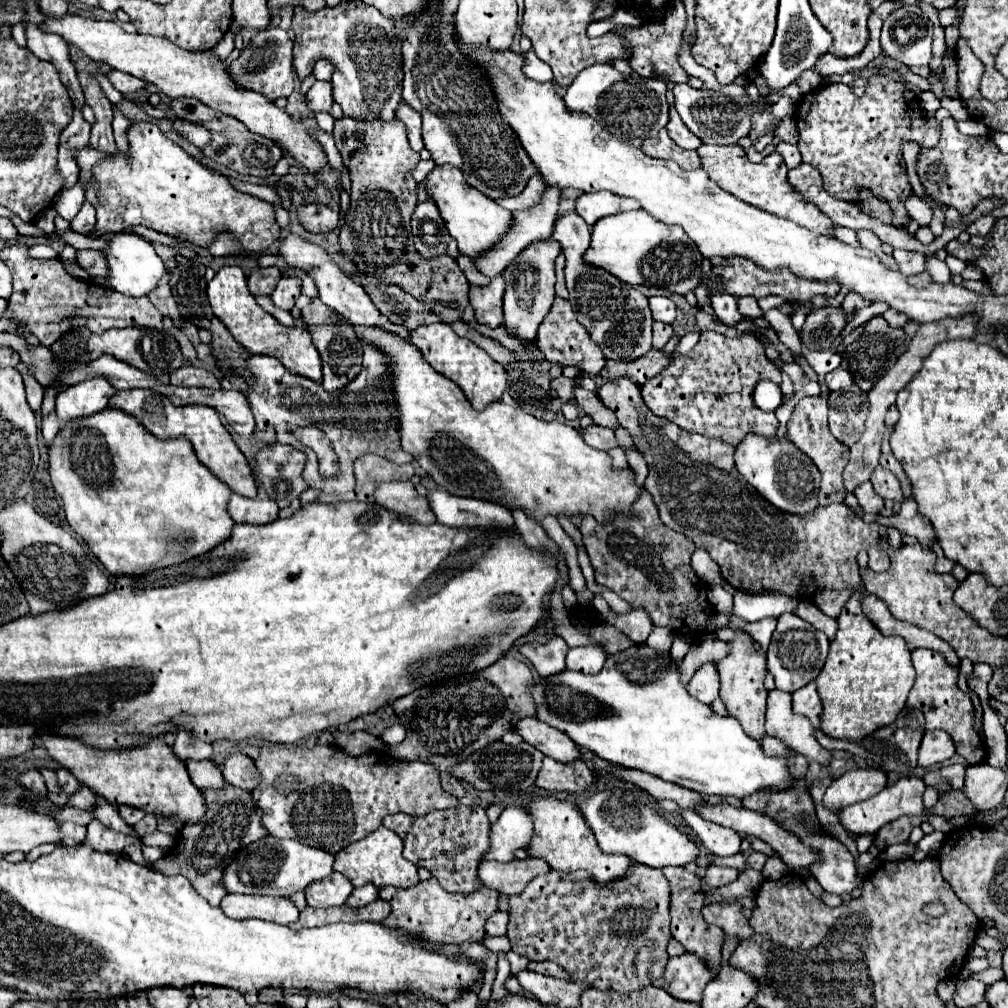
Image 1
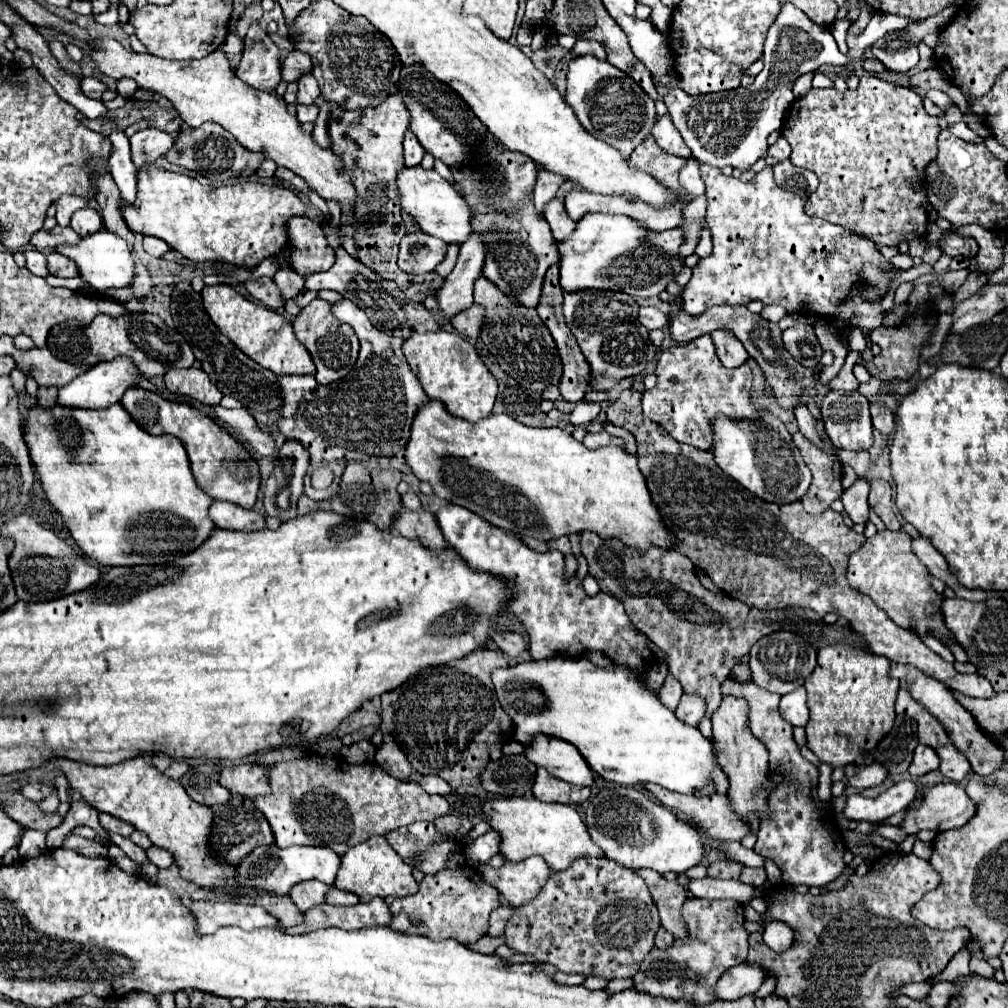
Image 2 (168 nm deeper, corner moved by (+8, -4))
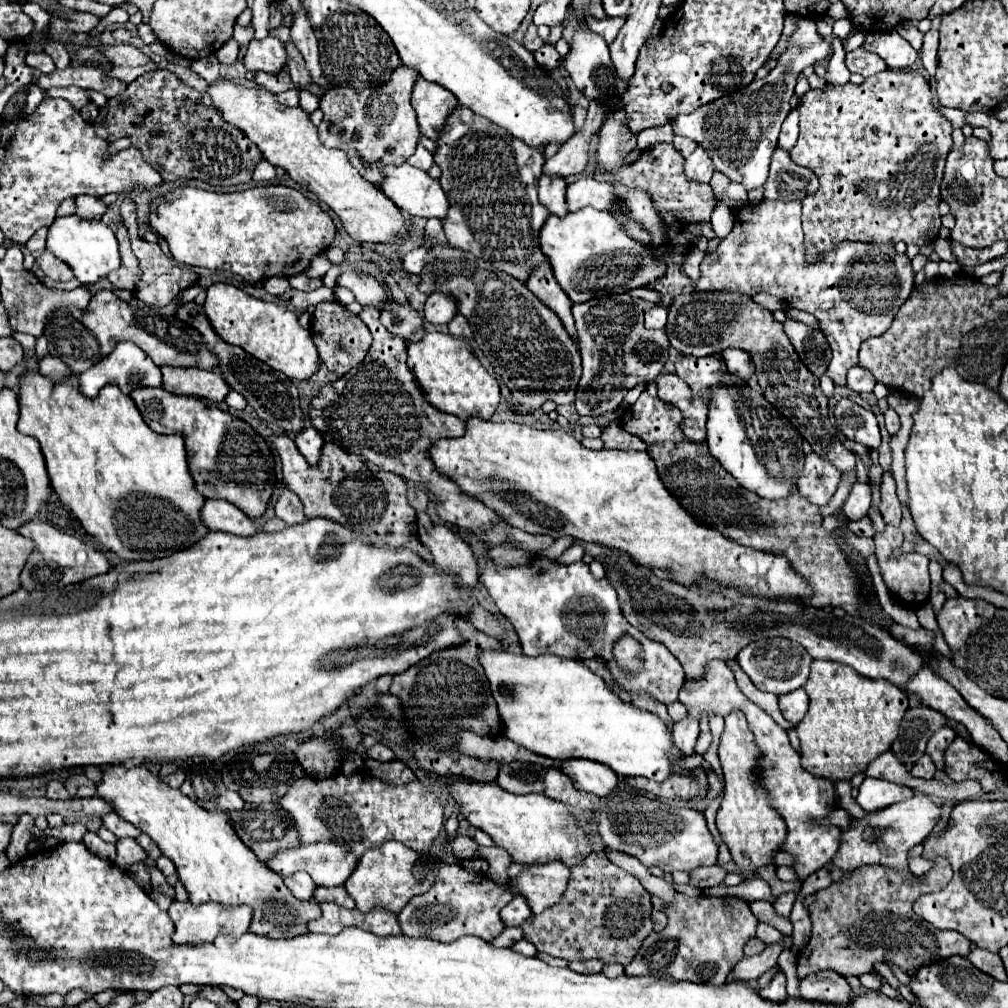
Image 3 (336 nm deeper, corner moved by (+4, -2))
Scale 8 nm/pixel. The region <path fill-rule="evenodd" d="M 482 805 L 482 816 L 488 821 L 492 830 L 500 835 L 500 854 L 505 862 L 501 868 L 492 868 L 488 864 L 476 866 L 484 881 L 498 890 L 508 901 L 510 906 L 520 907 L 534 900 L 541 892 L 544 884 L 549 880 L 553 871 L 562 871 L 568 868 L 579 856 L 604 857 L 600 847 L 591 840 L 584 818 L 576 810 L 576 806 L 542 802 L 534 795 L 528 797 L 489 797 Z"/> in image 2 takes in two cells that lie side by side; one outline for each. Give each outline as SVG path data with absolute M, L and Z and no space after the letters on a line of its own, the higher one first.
M534 795L528 797L489 797L482 805L482 816L488 821L492 830L500 835L500 854L507 862L523 862L530 856L541 856L552 871L562 871L568 868L579 856L604 857L600 847L591 840L584 818L576 810L576 806L542 802Z
M537 855L530 856L523 862L512 863L505 861L501 868L492 868L488 864L479 865L476 868L484 881L494 886L501 896L508 901L509 905L513 907L520 907L534 900L553 873L546 861Z

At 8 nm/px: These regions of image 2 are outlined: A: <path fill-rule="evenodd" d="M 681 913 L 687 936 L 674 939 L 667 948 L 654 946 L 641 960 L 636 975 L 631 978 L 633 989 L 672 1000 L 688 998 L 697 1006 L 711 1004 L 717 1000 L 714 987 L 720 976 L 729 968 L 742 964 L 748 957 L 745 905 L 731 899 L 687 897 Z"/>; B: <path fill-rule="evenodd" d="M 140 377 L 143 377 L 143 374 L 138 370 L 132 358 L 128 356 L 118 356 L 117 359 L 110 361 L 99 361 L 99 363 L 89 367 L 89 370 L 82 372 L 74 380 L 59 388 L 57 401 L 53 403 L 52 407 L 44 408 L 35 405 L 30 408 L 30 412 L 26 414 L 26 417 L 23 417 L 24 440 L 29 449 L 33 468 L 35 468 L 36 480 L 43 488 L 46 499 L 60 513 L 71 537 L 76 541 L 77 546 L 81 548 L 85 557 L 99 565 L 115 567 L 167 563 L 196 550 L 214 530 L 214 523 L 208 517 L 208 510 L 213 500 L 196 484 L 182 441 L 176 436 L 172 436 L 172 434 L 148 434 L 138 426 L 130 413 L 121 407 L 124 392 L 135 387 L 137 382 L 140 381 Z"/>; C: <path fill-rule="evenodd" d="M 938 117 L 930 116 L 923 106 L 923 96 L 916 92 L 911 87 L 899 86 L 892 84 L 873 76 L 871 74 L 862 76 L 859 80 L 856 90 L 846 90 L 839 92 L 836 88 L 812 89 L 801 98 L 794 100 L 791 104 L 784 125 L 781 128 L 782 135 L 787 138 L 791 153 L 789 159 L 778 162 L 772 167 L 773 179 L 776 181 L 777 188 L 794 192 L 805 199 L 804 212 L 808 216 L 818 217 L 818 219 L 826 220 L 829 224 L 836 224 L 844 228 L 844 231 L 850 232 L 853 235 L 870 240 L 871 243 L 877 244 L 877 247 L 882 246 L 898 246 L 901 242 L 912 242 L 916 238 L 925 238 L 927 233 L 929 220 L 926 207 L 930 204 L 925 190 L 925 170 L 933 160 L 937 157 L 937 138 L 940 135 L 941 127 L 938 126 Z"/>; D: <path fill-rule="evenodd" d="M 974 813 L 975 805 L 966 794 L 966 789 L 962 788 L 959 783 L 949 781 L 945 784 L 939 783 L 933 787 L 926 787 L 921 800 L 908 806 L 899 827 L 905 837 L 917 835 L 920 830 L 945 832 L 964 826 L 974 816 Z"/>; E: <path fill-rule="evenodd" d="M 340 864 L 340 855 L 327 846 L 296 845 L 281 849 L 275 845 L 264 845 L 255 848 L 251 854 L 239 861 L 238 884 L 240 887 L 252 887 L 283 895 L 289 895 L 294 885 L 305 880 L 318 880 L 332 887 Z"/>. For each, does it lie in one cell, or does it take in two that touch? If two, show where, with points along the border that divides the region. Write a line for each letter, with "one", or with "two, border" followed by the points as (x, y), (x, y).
A: one
B: two, border (57, 400), (64, 406), (77, 408), (101, 408), (112, 403), (120, 403)
C: two, border (788, 159), (796, 166), (809, 169), (817, 177), (818, 185), (807, 199)
D: one
E: one

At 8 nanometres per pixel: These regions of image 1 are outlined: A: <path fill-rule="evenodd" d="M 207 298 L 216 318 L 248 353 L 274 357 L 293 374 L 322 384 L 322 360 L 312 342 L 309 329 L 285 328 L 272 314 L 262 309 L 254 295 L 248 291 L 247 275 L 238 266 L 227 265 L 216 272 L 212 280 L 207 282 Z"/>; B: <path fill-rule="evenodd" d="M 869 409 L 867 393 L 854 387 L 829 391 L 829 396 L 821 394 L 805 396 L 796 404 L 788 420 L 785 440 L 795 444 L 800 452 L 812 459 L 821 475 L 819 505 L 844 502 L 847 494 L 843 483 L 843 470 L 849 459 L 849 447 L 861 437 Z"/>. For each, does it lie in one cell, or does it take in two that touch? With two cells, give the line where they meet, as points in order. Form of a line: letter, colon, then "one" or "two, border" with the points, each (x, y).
A: one
B: two, border (827, 397), (828, 429), (848, 447)

